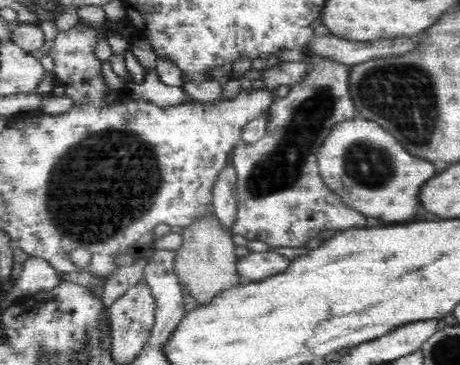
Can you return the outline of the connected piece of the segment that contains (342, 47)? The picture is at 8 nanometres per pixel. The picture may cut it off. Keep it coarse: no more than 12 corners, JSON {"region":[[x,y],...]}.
{"region":[[316,36],[307,48],[322,60],[352,68],[406,54],[412,38],[360,42]]}

